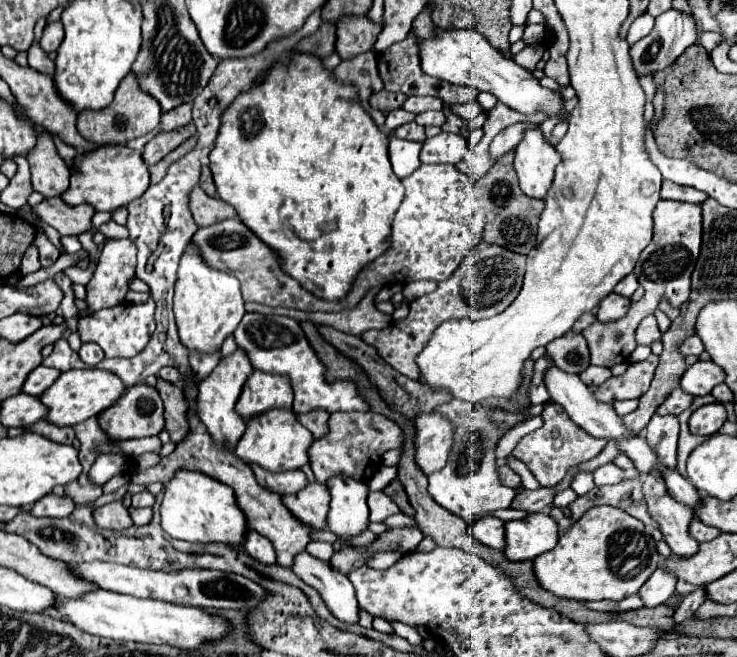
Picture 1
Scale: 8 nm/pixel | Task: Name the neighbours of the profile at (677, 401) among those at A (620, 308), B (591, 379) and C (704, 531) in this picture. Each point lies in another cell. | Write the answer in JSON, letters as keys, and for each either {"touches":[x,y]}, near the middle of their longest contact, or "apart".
{"A":"apart","B":"apart","C":"apart"}

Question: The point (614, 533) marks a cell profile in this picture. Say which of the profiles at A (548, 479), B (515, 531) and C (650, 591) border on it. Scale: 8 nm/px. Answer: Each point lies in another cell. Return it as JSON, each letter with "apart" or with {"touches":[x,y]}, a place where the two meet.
{"A":"apart","B":{"touches":[549,549]},"C":{"touches":[647,579]}}

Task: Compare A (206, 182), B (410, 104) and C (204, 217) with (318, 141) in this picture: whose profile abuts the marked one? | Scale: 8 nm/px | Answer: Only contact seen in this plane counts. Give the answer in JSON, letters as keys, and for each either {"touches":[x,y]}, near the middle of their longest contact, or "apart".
{"A":{"touches":[212,178]},"B":"apart","C":{"touches":[228,203]}}

